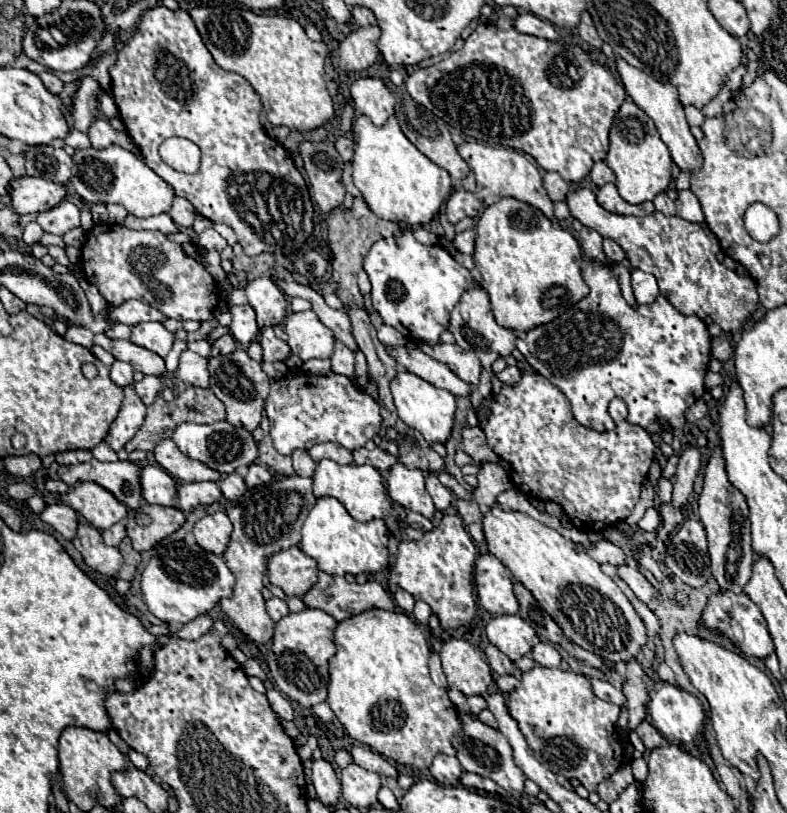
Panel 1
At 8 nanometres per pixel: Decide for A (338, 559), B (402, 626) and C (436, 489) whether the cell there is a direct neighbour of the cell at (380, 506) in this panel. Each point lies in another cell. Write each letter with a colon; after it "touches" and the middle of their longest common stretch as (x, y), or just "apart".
A: touches (347, 510)
B: apart
C: apart

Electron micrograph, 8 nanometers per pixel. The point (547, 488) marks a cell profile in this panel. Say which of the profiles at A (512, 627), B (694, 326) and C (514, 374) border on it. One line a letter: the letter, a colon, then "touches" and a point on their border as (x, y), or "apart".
A: apart
B: touches (607, 409)
C: touches (514, 383)

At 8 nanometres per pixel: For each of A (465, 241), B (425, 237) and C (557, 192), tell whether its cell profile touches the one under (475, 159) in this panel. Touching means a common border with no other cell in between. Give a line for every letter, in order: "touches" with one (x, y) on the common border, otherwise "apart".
A: apart
B: apart
C: touches (544, 189)

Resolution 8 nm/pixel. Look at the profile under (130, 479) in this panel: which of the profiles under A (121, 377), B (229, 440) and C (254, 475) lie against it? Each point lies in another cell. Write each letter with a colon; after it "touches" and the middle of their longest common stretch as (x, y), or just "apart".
A: apart
B: apart
C: apart

